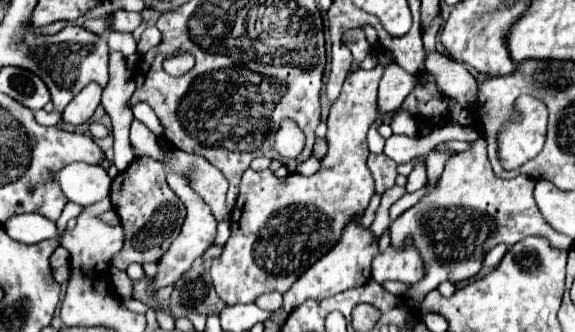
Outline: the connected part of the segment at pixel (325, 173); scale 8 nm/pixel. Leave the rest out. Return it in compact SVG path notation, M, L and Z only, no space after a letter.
M387 51L379 53L379 65L371 71L355 71L349 75L343 83L341 95L331 107L329 119L327 119L327 143L329 151L325 159L321 161L321 167L315 175L287 175L283 179L275 177L269 169L267 171L253 171L247 169L241 179L241 193L237 199L237 205L231 213L231 237L223 247L223 253L213 259L211 263L211 281L217 291L217 295L227 305L237 303L255 303L255 299L263 293L279 291L285 293L299 275L311 267L321 255L325 255L341 237L343 227L357 215L363 213L369 205L371 195L375 193L373 177L367 167L369 147L367 147L367 131L371 123L377 119L377 85L383 75L385 65L393 61Z

